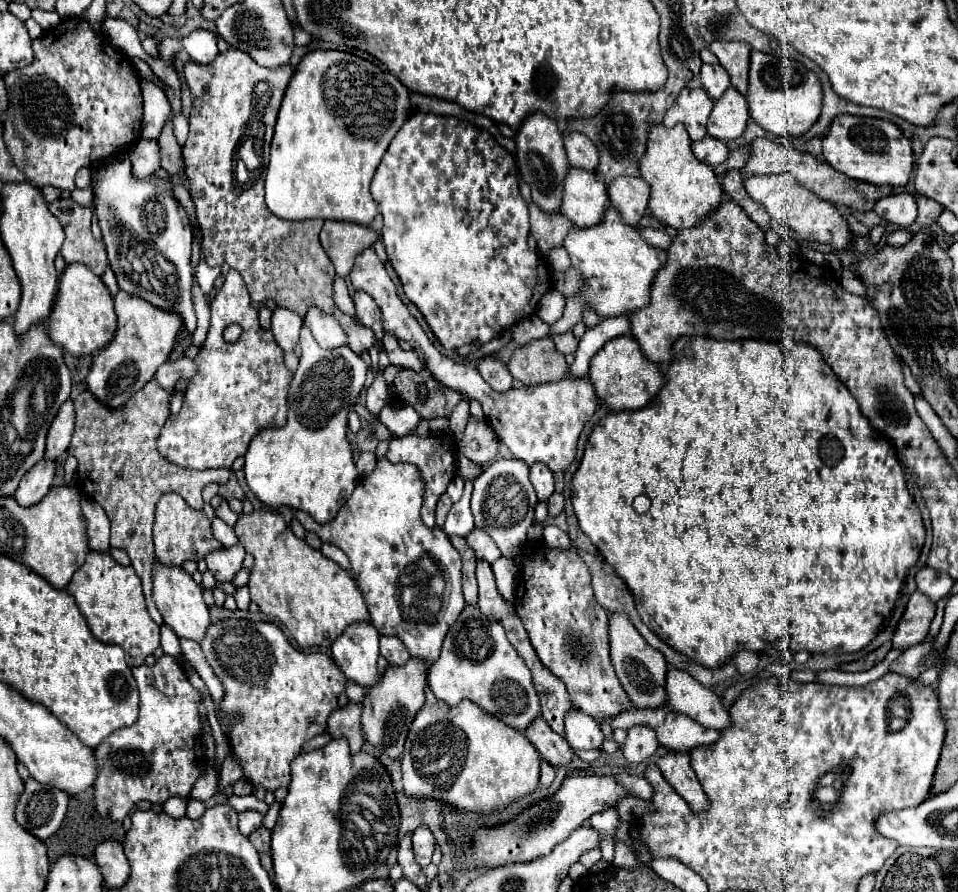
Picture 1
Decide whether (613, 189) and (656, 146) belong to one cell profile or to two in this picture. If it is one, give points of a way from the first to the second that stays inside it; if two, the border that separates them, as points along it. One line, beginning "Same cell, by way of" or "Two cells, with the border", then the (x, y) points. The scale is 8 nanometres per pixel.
Two cells, with the border (639, 176), (641, 179), (644, 179), (649, 184), (650, 187), (650, 195), (648, 198), (648, 210)

